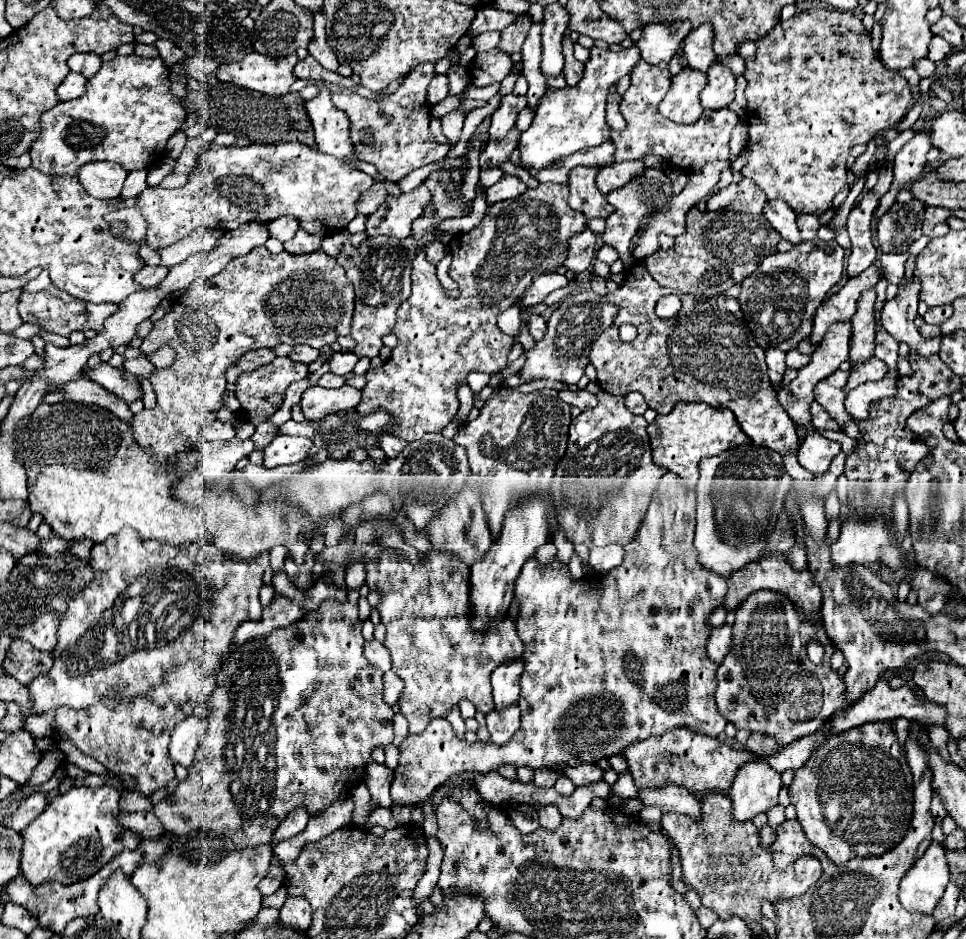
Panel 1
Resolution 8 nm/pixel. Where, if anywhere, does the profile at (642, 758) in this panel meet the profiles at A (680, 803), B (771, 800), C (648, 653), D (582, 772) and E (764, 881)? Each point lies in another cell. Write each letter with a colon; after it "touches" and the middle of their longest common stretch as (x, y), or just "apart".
A: touches (676, 786)
B: touches (737, 772)
C: touches (668, 731)
D: apart
E: touches (713, 792)

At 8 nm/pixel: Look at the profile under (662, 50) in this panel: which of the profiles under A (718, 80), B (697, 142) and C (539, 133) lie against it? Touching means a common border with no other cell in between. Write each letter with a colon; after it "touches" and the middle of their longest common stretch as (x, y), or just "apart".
A: apart
B: touches (653, 63)
C: touches (639, 50)

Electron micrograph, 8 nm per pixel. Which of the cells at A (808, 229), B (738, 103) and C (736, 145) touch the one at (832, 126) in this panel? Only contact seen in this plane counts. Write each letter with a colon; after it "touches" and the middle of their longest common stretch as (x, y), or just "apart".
A: touches (809, 213)
B: touches (745, 94)
C: touches (748, 135)

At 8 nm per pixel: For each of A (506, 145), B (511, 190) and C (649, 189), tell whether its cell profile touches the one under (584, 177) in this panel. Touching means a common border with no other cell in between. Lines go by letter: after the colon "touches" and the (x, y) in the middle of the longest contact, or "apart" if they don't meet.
A: apart
B: apart
C: touches (611, 205)

